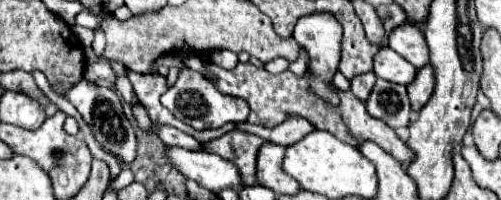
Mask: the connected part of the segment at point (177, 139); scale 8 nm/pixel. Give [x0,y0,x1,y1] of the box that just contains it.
[152,125,204,151]

